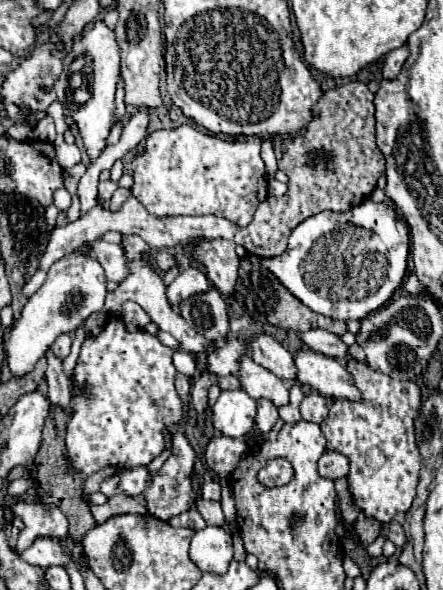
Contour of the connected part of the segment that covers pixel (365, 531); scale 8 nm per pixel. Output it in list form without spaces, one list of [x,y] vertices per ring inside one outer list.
[[[362,519],[362,521],[356,521],[352,525],[352,531],[356,533],[356,537],[360,539],[360,543],[366,547],[370,543],[374,543],[374,539],[380,535],[382,531],[382,525],[374,519]]]

